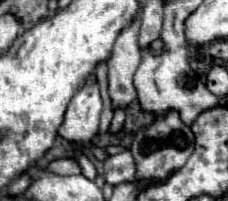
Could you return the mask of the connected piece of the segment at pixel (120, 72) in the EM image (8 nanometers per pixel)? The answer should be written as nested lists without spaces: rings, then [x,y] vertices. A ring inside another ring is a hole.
[[[140,16],[134,18],[132,26],[122,30],[118,36],[112,58],[108,60],[108,94],[112,100],[112,110],[128,108],[136,100],[134,72],[140,66],[140,48],[138,48],[138,30]]]

